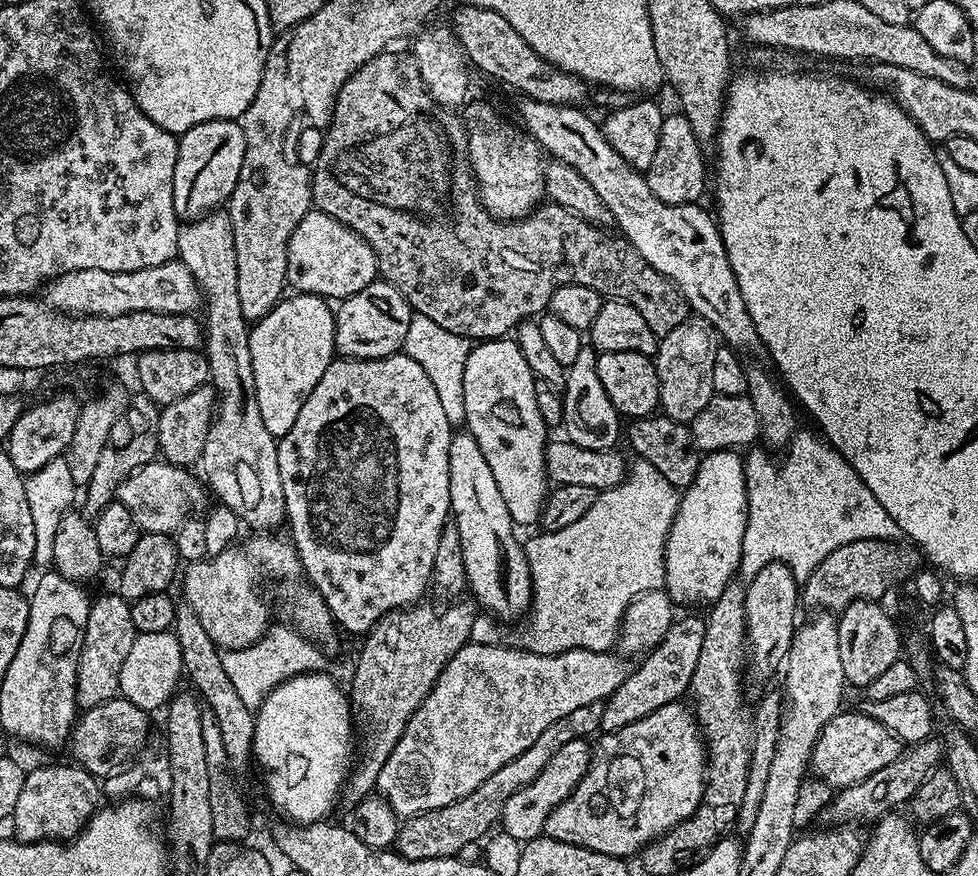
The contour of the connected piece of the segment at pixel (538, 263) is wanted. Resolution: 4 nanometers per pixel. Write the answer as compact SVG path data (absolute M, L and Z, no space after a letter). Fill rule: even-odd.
M392 51L379 52L377 56L370 58L370 62L362 65L353 76L349 76L340 88L340 93L336 96L336 105L332 108L332 119L328 121L326 131L330 133L330 138L322 138L318 144L318 154L330 154L330 156L336 154L336 146L352 144L352 196L346 194L344 190L340 190L336 184L336 208L334 208L334 206L330 206L330 202L332 202L332 192L330 192L332 188L330 186L332 184L326 184L320 190L312 190L312 203L319 211L330 214L330 218L338 218L338 222L342 222L342 218L350 216L352 224L349 229L354 230L354 234L362 237L374 250L377 273L387 284L393 284L404 295L413 313L426 314L426 318L438 322L438 326L450 330L450 334L465 336L469 342L499 340L507 337L513 329L525 323L529 318L539 317L547 309L550 298L554 294L554 290L558 290L558 286L577 284L578 286L590 286L590 290L598 290L605 298L624 300L628 304L632 304L634 310L638 310L638 314L642 314L642 318L646 318L650 330L654 330L657 338L670 334L670 330L674 330L674 326L682 326L682 322L689 319L688 303L683 294L676 289L676 285L670 283L662 274L658 274L658 270L654 270L654 266L650 266L650 262L646 262L646 258L642 258L642 254L638 254L638 250L634 250L632 243L624 239L623 236L613 234L603 228L596 228L590 222L570 214L570 210L562 210L562 206L551 202L541 203L528 216L511 222L492 216L480 201L476 179L472 175L472 164L468 161L467 130L464 128L463 119L455 111L441 108L439 104L434 102L434 98L430 98L430 94L418 74L415 56L407 51L404 51L405 53Z

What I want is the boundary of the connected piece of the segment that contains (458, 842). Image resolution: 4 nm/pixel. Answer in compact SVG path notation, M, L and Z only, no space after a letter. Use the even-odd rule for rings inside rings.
M602 700L589 702L586 706L578 706L578 710L566 714L566 718L558 718L558 722L550 722L550 726L546 726L546 730L542 730L542 734L538 734L536 741L526 746L526 750L522 750L518 758L506 762L502 770L494 770L494 774L490 774L490 778L486 778L486 782L482 782L478 790L470 790L466 798L458 798L450 802L450 806L442 806L438 810L407 817L401 823L400 833L396 835L395 851L408 860L459 857L462 846L466 846L466 842L483 841L497 827L502 806L506 806L506 798L510 798L510 794L534 782L534 778L542 774L546 762L550 762L550 758L554 758L554 754L558 754L558 750L562 750L566 742L592 738L600 732L603 709Z

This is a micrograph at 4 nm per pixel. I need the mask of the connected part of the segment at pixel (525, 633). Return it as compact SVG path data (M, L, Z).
M639 458L633 459L633 461L633 464L631 461L630 467L627 469L622 483L613 488L597 491L594 506L590 506L590 510L586 510L586 514L582 514L582 518L578 518L578 522L573 522L571 526L566 526L566 530L558 530L557 532L541 531L539 533L540 536L536 536L532 541L527 541L524 544L524 553L528 559L530 578L532 579L532 606L526 617L528 625L521 630L520 640L518 640L519 647L523 648L524 651L536 652L540 656L562 654L566 650L574 650L575 648L594 650L595 652L609 651L617 643L620 634L620 622L624 619L624 612L630 606L630 602L634 602L642 594L646 594L650 590L663 589L666 540L680 505L681 493L674 486L670 486L670 482L666 482L663 474L658 470L654 470L654 466L650 466L650 462Z

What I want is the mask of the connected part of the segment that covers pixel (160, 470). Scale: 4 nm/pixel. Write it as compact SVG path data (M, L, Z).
M155 460L132 472L123 480L117 499L130 514L143 533L166 533L173 535L191 515L190 510L201 500L204 488L201 481L181 465Z

